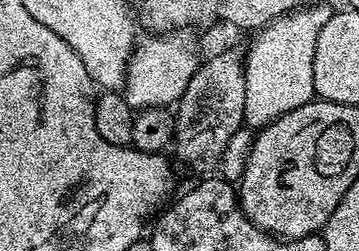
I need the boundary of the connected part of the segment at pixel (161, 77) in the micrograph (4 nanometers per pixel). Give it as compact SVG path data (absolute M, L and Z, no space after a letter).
M177 30L163 34L148 34L148 37L137 39L136 47L128 60L128 69L122 94L133 110L141 108L163 108L175 105L180 99L190 78L200 67L201 57L196 57L196 40L191 31Z

